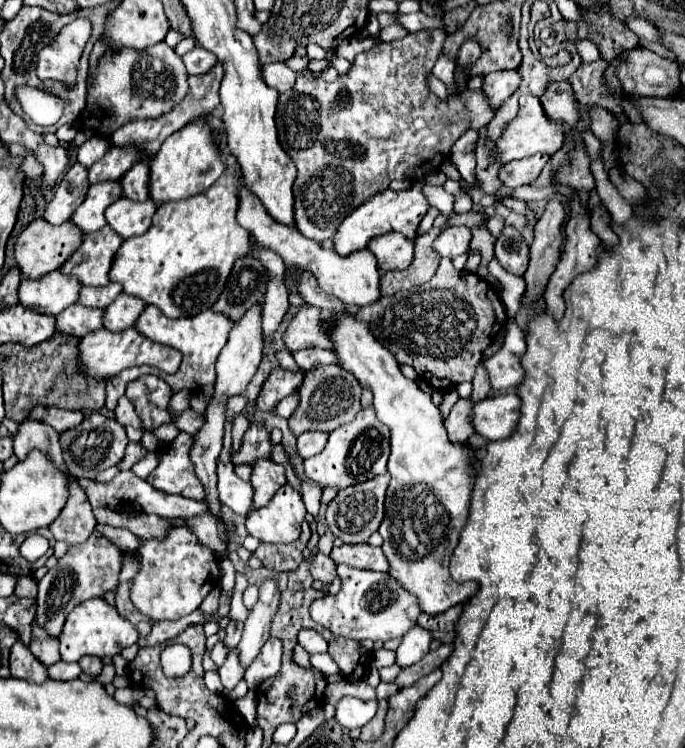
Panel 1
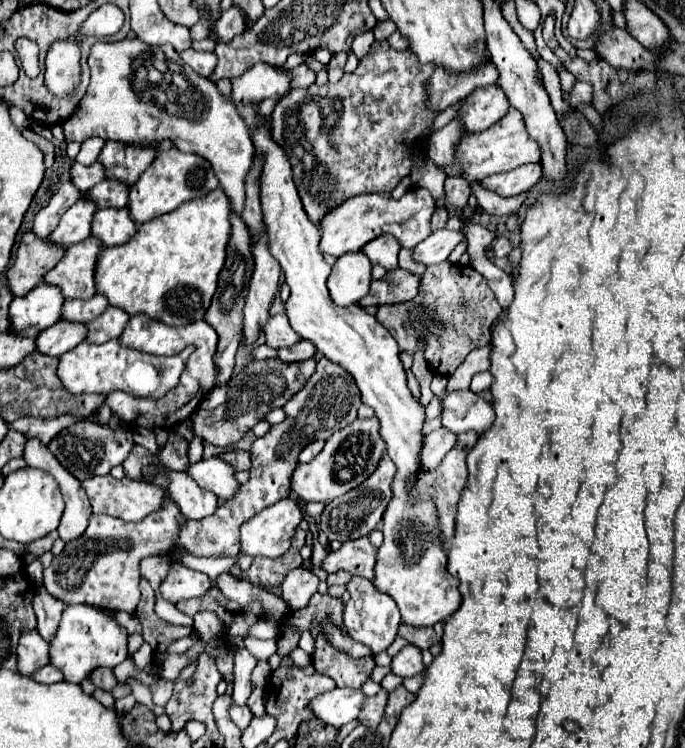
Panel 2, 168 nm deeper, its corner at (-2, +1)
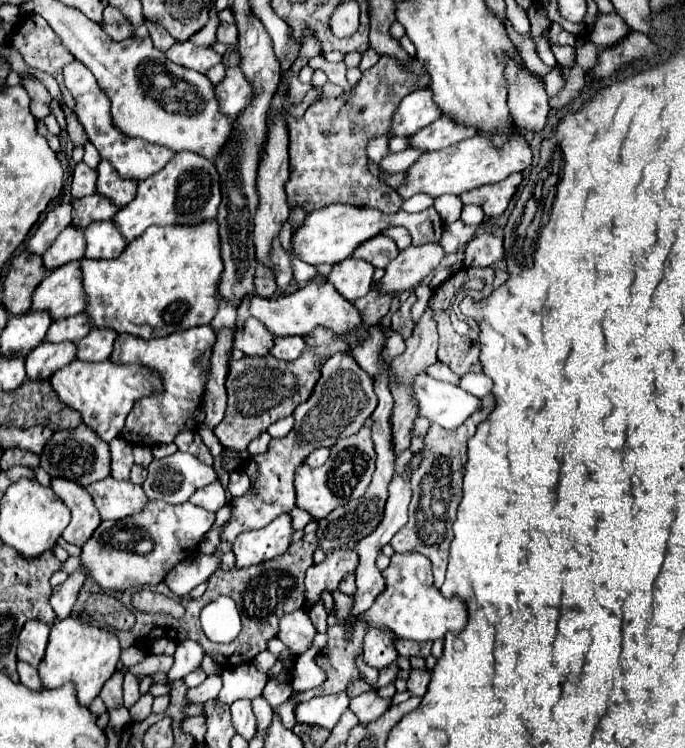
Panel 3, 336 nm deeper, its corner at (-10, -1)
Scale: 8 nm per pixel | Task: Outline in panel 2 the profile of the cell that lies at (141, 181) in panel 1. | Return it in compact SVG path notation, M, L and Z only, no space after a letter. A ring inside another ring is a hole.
M107 178L99 182L99 186L91 188L87 196L95 200L99 208L125 208L129 202L129 186L123 186L123 182Z

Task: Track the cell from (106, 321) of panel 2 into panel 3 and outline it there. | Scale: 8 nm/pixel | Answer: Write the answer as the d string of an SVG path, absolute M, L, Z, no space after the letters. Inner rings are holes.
M107 328L105 330L91 330L83 340L79 340L75 358L83 360L83 362L107 360L115 338L117 338L115 332L107 332Z

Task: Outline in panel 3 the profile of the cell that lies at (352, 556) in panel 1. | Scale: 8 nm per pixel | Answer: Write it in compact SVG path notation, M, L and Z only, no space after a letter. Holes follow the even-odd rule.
M333 550L327 554L327 558L321 564L313 564L305 576L307 592L303 608L305 610L313 608L325 590L327 592L337 590L345 574L355 570L355 564L357 564L355 550Z

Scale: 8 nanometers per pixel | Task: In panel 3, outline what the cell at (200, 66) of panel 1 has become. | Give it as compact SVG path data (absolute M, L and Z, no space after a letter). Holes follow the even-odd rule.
M191 42L173 44L169 50L165 50L165 58L179 64L179 66L197 70L201 74L205 74L211 66L221 62L221 56L215 54L213 48L199 48Z

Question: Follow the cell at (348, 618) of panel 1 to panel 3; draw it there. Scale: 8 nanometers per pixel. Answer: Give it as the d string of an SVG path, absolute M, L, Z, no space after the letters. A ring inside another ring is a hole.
M369 626L367 636L365 636L365 652L363 652L365 664L369 664L375 670L383 670L395 658L397 656L395 656L391 634L387 630L379 630L379 628Z

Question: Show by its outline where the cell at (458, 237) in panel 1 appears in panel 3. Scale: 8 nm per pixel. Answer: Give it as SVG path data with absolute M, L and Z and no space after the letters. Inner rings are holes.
M441 244L409 246L399 252L397 258L385 268L385 276L377 282L377 290L383 296L399 296L413 290L421 280L435 270L439 260L445 256Z

